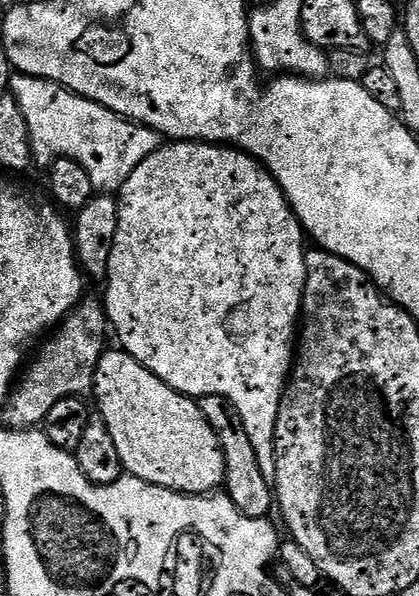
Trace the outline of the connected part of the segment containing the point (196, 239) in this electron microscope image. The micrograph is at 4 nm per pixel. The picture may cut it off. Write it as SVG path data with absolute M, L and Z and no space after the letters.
M167 142L158 148L129 178L117 194L119 217L117 234L109 254L109 266L105 277L107 284L107 318L110 327L119 335L122 351L129 353L141 366L145 366L161 382L183 396L198 398L201 396L220 396L235 407L241 414L245 434L253 442L257 458L268 456L275 458L275 431L277 414L283 401L283 389L286 388L293 367L293 345L297 340L297 325L301 320L303 291L307 277L307 252L303 248L305 233L295 212L288 204L285 194L279 189L279 183L267 172L259 161L238 148L205 144L202 142Z

